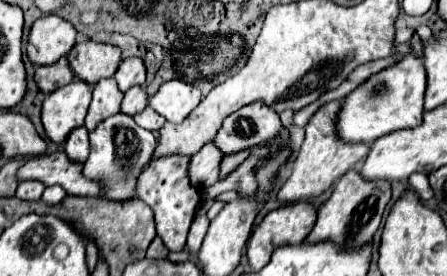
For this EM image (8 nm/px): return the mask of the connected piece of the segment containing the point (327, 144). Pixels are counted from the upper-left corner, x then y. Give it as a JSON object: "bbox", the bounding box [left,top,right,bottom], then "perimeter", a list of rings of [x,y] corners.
{"bbox":[277,102,369,204],"perimeter":[[[341,102],[323,104],[305,126],[305,140],[299,150],[299,156],[293,162],[293,172],[277,192],[279,202],[295,204],[321,196],[337,182],[337,178],[341,178],[349,168],[353,168],[355,162],[361,162],[363,156],[367,156],[369,148],[367,144],[339,144],[339,140],[335,140],[333,124],[335,124],[335,112],[339,112],[339,104]]]}

